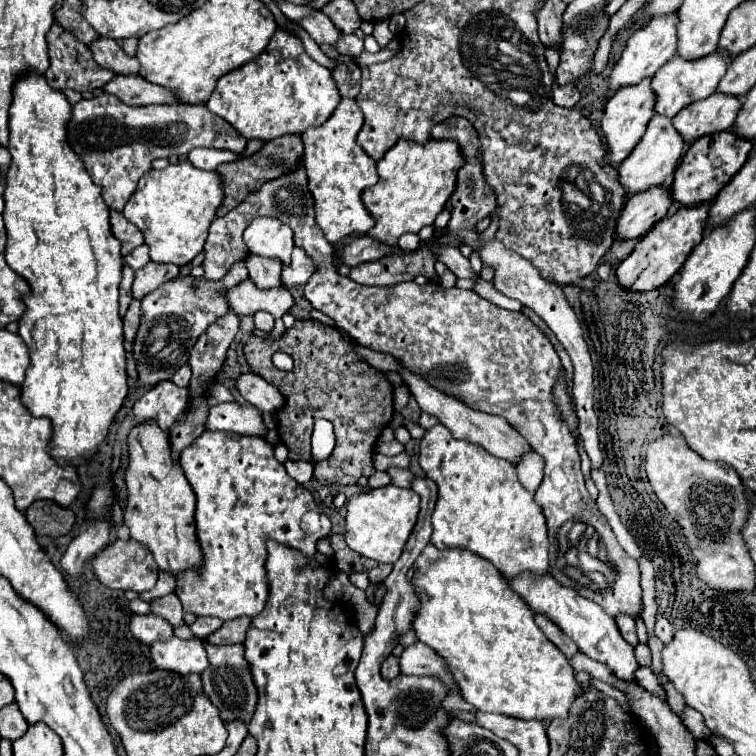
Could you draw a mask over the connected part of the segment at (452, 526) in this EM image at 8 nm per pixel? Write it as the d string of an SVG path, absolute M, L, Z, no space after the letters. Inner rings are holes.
M435 424L425 430L419 448L419 466L425 476L437 484L439 496L433 512L433 536L431 542L435 548L463 548L481 558L489 560L499 572L507 576L515 576L521 572L531 572L535 576L543 576L549 570L549 540L547 526L541 508L537 506L533 492L525 490L517 478L515 466L507 460L499 460L477 444L469 444L467 440L457 440L443 424Z

